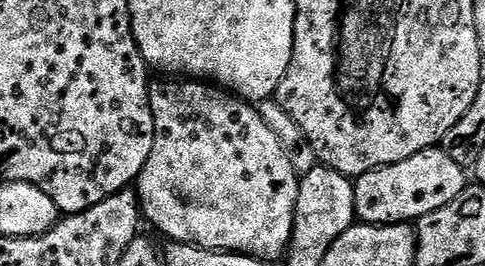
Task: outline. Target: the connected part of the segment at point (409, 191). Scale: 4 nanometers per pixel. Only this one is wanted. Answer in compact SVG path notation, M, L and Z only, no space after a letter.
M439 149L414 153L414 157L406 157L406 161L357 175L354 179L356 218L362 223L373 223L375 227L382 227L385 223L415 224L426 217L426 213L434 213L434 209L450 205L454 197L461 195L466 189L464 175L465 168Z

